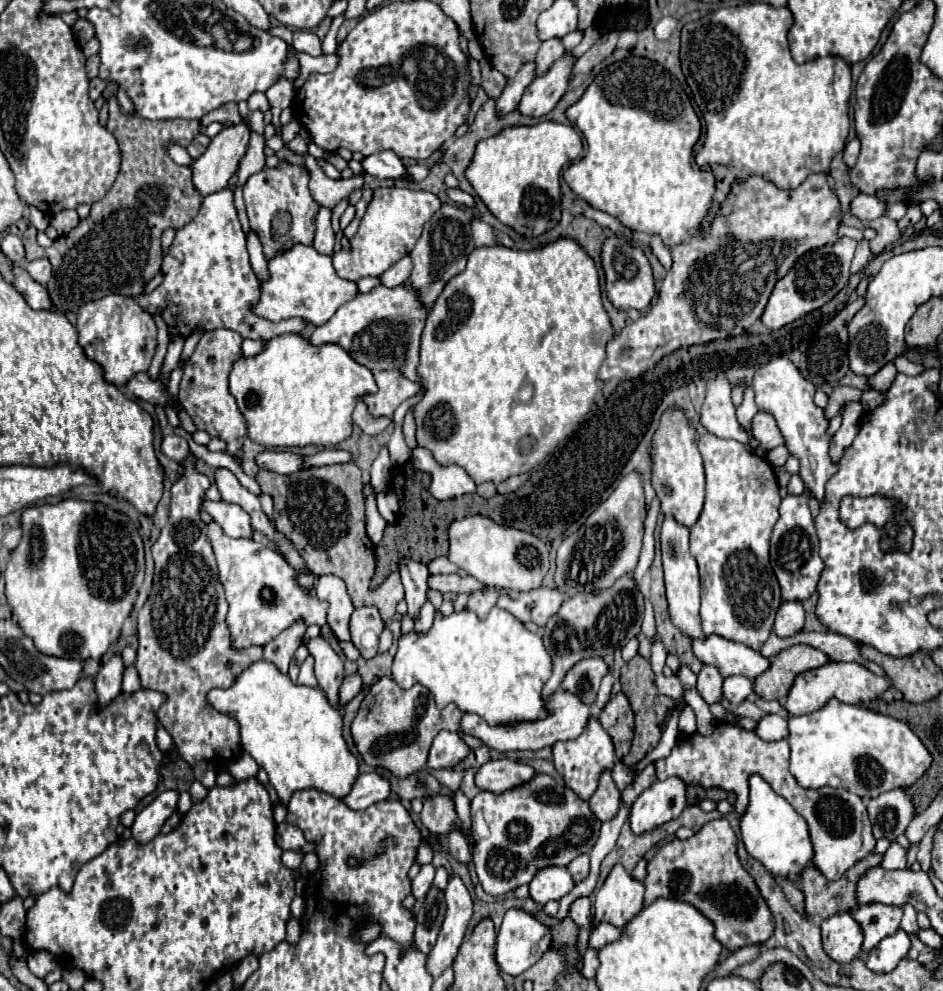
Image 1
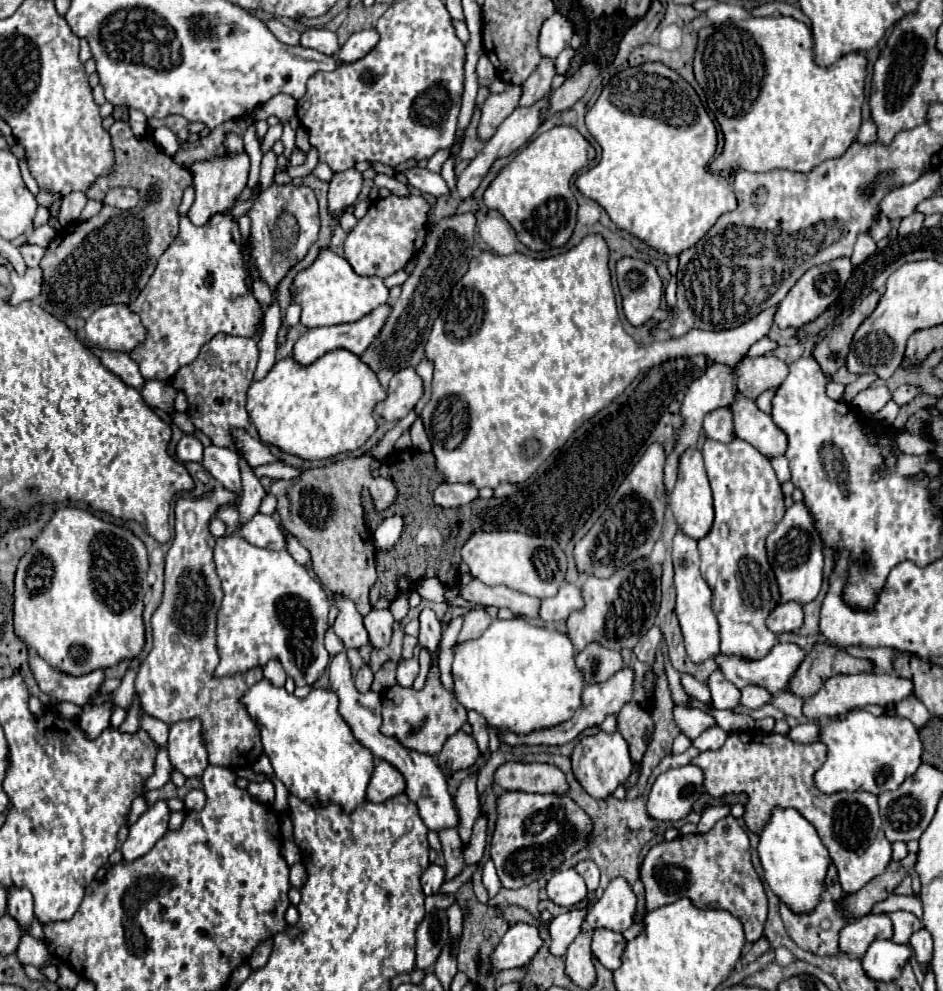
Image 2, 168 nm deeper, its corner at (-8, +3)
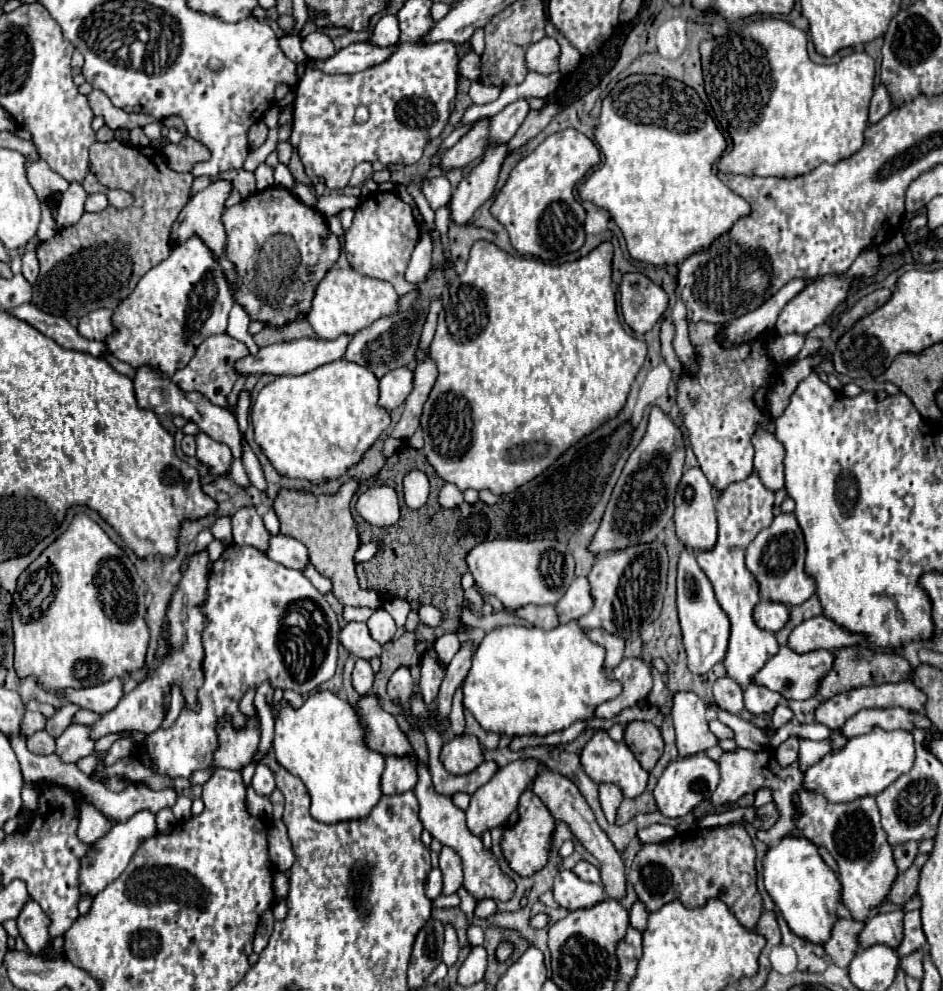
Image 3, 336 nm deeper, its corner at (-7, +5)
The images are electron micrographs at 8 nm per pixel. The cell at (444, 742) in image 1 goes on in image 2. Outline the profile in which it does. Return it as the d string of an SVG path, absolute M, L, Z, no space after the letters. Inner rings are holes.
M458 731L450 735L438 753L438 765L448 769L468 769L476 763L480 751L476 747L476 741L472 735L466 735L464 731Z

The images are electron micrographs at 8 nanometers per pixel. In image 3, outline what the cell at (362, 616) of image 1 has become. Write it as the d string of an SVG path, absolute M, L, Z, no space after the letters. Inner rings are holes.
M383 609L373 611L373 615L367 621L367 627L371 631L371 637L375 641L379 641L381 645L385 645L387 641L391 641L393 635L395 635L395 629L397 629L393 617L387 611L383 611Z

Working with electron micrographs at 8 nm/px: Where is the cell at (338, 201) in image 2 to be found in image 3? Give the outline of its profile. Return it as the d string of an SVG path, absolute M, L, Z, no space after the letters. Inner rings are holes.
M359 163L355 169L353 169L353 175L351 175L351 181L349 181L349 185L351 187L359 187L359 185L363 185L369 177L373 175L373 167L371 167L371 163Z

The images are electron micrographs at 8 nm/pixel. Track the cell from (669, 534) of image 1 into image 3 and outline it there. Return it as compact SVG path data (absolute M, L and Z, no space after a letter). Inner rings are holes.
M687 549L681 553L681 559L679 559L677 607L679 607L679 619L681 619L681 631L683 631L683 643L685 643L689 671L695 675L703 675L703 673L711 671L711 667L715 663L721 663L725 659L731 623L727 621L727 613L723 613L723 609L719 609L713 587L707 581L707 575L699 569L695 555Z

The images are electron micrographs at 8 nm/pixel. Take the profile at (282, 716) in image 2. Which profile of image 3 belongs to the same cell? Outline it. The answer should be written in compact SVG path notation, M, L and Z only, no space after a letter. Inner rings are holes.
M319 691L311 695L301 709L291 709L285 701L273 703L275 713L275 739L273 753L289 773L297 775L311 795L311 815L321 823L339 823L363 819L381 799L381 773L385 769L385 757L365 743L365 725L361 723L357 711L331 691Z

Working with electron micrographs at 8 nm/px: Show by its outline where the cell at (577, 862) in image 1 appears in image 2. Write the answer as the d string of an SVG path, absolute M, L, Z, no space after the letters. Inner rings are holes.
M580 861L574 869L584 877L588 891L594 893L596 887L598 887L598 881L600 881L600 871L598 871L596 863L592 863L592 861Z

